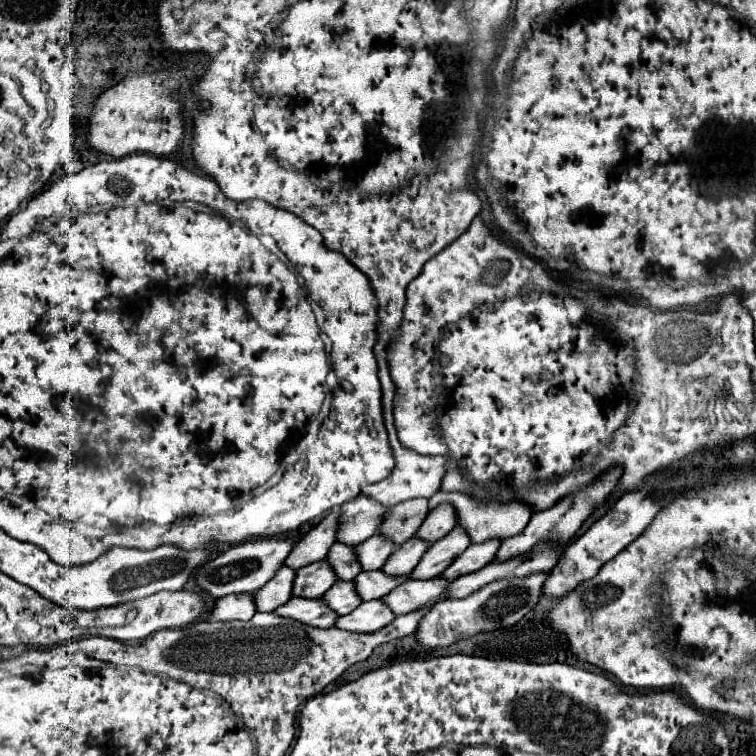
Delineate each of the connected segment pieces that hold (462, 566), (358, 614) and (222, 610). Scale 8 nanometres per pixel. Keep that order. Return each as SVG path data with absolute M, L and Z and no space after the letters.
M486 541L484 545L470 545L464 553L460 553L452 561L450 567L444 569L444 573L440 573L440 579L454 581L462 575L468 575L468 573L474 573L474 571L482 569L496 555L496 545L500 545L500 541Z
M382 601L360 603L352 613L338 617L334 627L352 633L374 633L388 625L396 615Z
M224 595L216 599L216 605L212 613L206 617L206 621L250 621L250 617L256 613L252 595Z

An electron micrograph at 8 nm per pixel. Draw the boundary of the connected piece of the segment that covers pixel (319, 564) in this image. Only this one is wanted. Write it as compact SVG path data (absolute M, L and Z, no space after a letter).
M316 561L296 571L292 595L304 599L320 599L332 585L336 583L336 575L326 561Z

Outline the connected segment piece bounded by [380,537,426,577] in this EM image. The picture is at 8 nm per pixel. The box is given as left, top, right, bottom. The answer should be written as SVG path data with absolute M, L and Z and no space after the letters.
M412 537L410 541L400 545L396 549L396 553L392 553L388 557L388 561L384 563L384 567L380 571L390 575L390 577L408 575L418 565L418 561L424 555L424 551L426 551L426 541L420 541L418 537Z

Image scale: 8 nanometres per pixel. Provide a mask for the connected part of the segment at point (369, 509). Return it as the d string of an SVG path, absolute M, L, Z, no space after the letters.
M358 495L356 499L344 503L340 507L340 531L336 533L336 539L346 545L358 545L360 541L366 541L376 533L384 511L386 507L376 505L376 501L364 495Z

